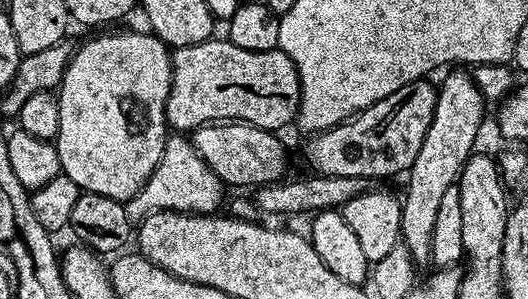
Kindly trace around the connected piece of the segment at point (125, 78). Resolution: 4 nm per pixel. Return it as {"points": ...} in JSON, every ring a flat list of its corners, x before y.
{"points":[[144,32,105,33,86,45,78,44,57,93,59,131,55,144,62,174,84,192,107,195,122,203,144,190,150,175,157,171,167,140,165,104,173,74,171,49,152,32]]}

